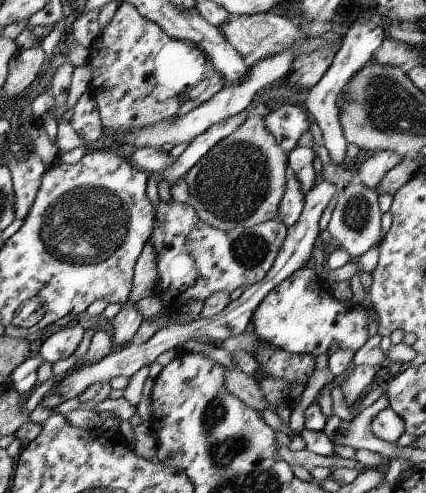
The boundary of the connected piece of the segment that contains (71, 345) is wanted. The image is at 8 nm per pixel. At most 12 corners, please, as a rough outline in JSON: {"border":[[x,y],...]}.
{"border":[[83,323],[55,331],[37,357],[51,365],[71,357],[85,333]]}

